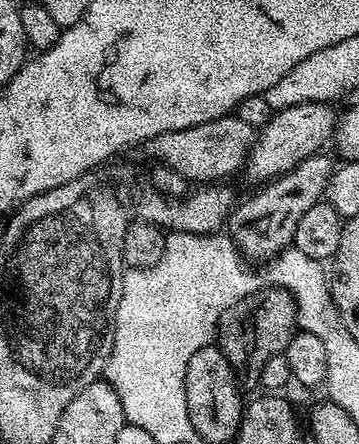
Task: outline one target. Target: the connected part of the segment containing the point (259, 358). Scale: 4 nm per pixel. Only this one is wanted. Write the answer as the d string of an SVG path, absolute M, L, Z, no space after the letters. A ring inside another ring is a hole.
M263 286L258 291L236 302L218 323L217 347L222 349L237 377L239 385L257 385L261 368L273 355L285 353L288 342L292 342L298 328L298 307L294 295L283 288Z

